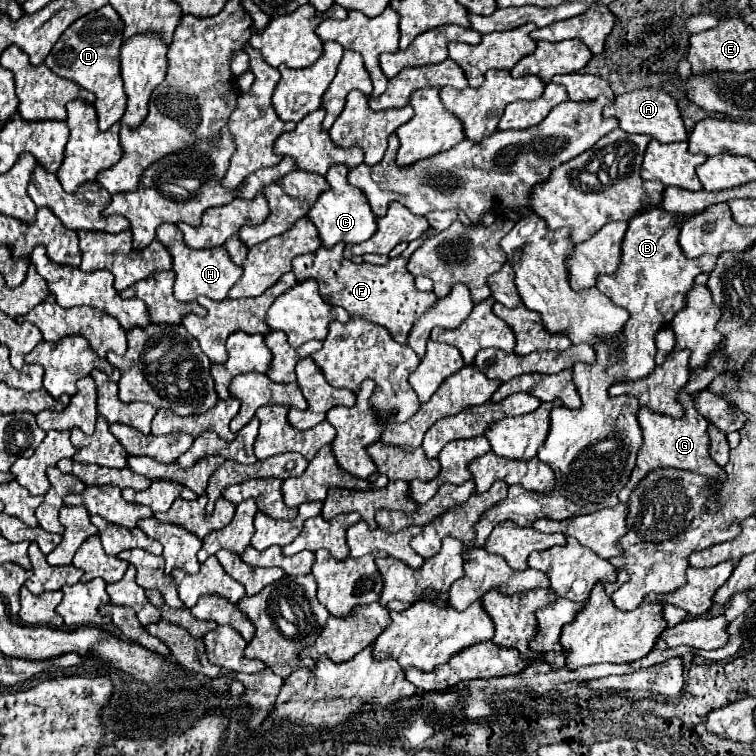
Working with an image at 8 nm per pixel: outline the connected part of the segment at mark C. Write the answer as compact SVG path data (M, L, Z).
M334 165L326 173L326 181L328 181L330 189L318 197L318 201L314 203L314 207L308 213L308 219L318 229L318 237L326 249L330 249L336 243L344 243L344 245L364 243L376 233L376 217L370 211L366 197L360 193L360 189L348 185L346 175L348 175L346 165Z

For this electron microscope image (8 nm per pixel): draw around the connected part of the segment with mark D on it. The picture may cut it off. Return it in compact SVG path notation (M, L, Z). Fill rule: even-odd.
M104 5L98 11L92 11L80 19L76 19L56 41L52 51L46 57L46 65L58 77L74 81L82 89L88 89L96 95L96 113L100 131L110 129L118 123L126 109L126 93L120 77L120 45L122 45L122 19L112 9L112 5Z

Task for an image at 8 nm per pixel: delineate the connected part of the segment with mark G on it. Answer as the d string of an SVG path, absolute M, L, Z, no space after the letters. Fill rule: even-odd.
M714 359L710 369L700 369L700 371L696 371L696 373L690 375L688 385L682 389L682 393L678 397L680 403L684 405L684 411L686 411L686 415L682 419L672 419L668 415L656 415L656 413L644 409L644 407L638 411L638 423L642 427L644 443L640 447L638 461L636 461L636 467L634 467L634 471L630 475L630 481L622 489L622 493L618 495L622 503L626 503L626 505L630 503L630 493L632 493L634 485L638 485L638 481L642 481L642 477L646 477L646 473L650 473L654 469L684 469L684 471L700 473L700 475L708 477L708 485L704 487L704 493L708 497L712 497L712 499L718 499L718 495L714 493L714 489L718 489L720 483L726 481L726 471L720 465L714 465L714 461L708 455L708 433L706 433L708 421L694 409L694 403L692 403L692 397L690 397L690 393L706 389L706 385L720 373L720 367L716 367L716 363L722 363L722 367L726 367L724 359L722 361Z

